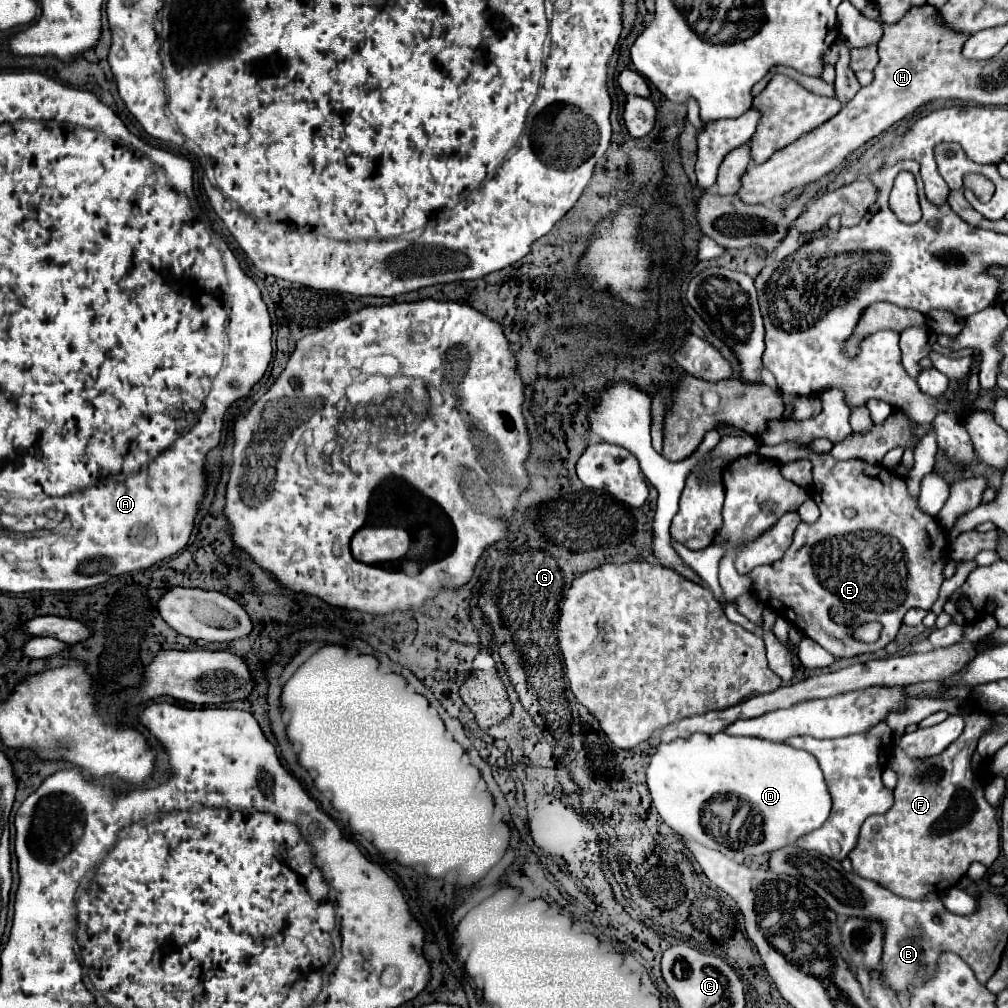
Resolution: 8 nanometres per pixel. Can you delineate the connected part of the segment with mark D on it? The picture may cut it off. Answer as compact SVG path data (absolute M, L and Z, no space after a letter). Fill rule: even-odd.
M693 733L687 739L679 737L671 743L659 743L647 765L647 789L653 807L673 831L677 831L683 837L691 837L709 849L717 849L729 857L733 857L735 853L743 853L747 857L763 855L771 853L771 849L781 849L781 845L795 843L797 837L821 827L831 811L831 795L817 759L811 753L793 749L787 743L767 741L761 737L733 737L727 733L715 733L715 735ZM713 793L741 793L741 799L745 801L745 811L749 807L745 821L729 825L721 823L723 829L719 833L711 829L711 825L707 825L703 819L701 801L709 801Z

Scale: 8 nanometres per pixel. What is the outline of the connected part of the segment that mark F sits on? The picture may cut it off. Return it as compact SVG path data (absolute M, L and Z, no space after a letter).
M917 699L905 713L893 713L885 721L891 729L903 731L909 723L919 723L935 711L961 715L969 729L965 728L955 743L937 757L911 759L903 749L893 749L889 767L897 773L897 785L893 789L895 801L885 813L865 819L859 843L849 855L853 873L873 879L891 893L907 899L925 899L929 893L951 889L973 861L989 867L999 855L999 821L995 809L983 795L983 785L969 765L977 739L993 725L993 719L987 713L969 709L957 699Z

